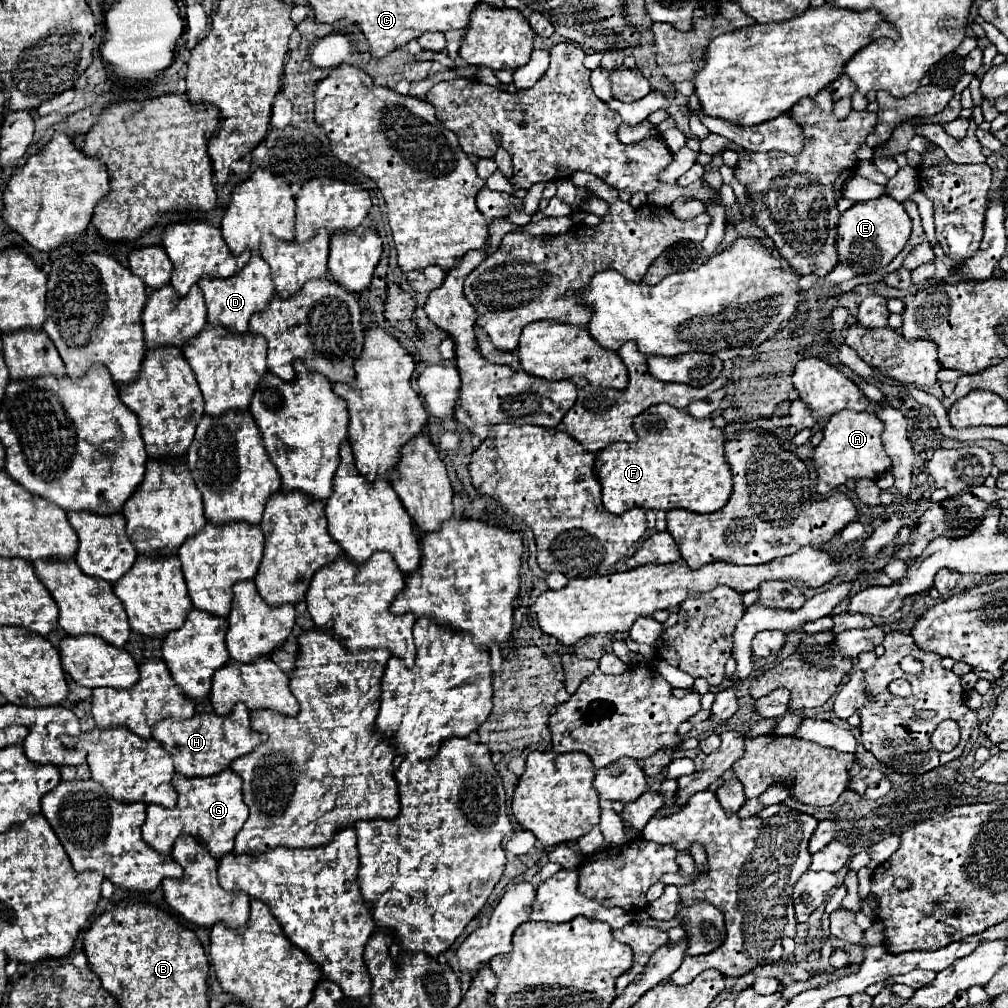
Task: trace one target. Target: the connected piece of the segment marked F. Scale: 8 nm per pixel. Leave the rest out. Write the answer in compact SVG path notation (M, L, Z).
M656 404L656 406L650 406L648 410L644 410L642 414L638 414L634 418L634 430L638 432L638 442L634 444L628 444L628 442L614 442L612 446L600 450L596 454L596 464L594 464L594 474L602 486L602 504L606 506L608 512L612 514L622 514L630 508L650 508L650 510L672 510L672 508L684 508L684 510L692 510L692 512L700 512L700 514L706 514L706 512L716 512L720 510L726 502L728 502L728 496L732 492L732 474L730 474L730 466L724 458L724 432L720 428L716 428L712 424L710 418L704 418L704 420L696 420L692 418L686 410L678 410L678 408L672 408L670 404Z

